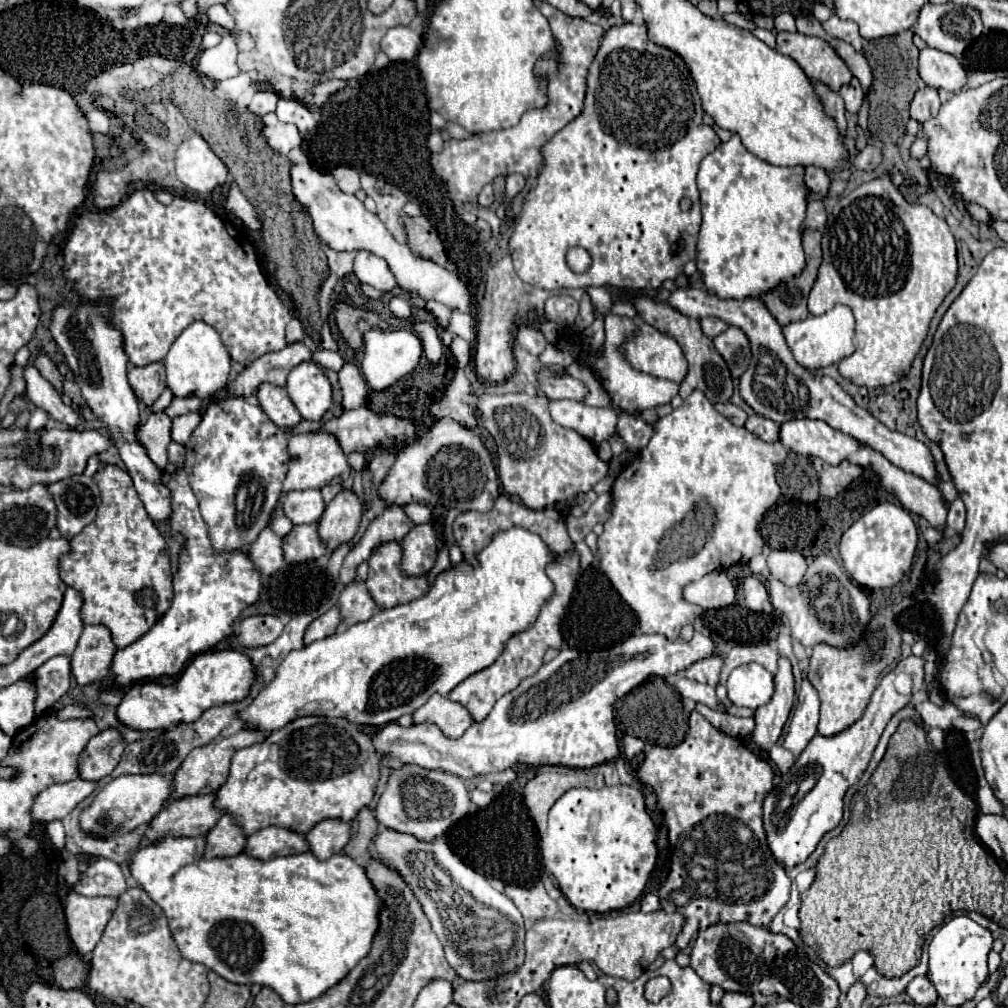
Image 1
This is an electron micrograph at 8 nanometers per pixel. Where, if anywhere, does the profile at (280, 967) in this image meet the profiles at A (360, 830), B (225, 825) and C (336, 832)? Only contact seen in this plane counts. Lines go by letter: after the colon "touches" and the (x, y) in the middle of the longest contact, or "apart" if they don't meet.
A: touches (349, 856)
B: touches (216, 857)
C: touches (323, 859)

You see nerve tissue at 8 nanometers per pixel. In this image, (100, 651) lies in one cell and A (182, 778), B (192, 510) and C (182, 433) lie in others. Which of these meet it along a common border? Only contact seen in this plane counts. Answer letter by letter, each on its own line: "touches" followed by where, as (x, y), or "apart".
A: apart
B: touches (111, 660)
C: apart

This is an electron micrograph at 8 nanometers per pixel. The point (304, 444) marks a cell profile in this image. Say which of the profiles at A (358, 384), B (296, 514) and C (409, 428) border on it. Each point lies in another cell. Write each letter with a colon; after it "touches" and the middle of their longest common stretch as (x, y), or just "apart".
A: apart
B: touches (300, 489)
C: touches (335, 440)

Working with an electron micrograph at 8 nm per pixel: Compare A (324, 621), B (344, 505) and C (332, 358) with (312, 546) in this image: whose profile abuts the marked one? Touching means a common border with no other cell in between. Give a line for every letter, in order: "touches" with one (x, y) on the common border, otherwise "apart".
A: apart
B: touches (321, 539)
C: apart

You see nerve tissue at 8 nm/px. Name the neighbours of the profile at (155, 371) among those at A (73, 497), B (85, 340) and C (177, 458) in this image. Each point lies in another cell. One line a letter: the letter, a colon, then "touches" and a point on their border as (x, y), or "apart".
A: apart
B: touches (129, 384)
C: apart

